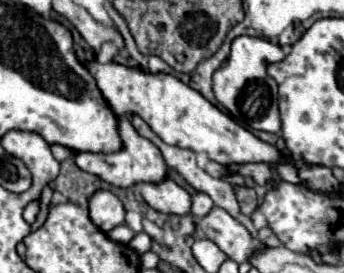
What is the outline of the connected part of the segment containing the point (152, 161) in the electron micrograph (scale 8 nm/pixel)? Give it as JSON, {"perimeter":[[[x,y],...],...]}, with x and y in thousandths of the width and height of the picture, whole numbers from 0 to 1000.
{"perimeter":[[[349,425],[343,432],[349,454],[349,513],[355,513],[355,549],[343,557],[320,557],[320,564],[267,564],[267,557],[227,557],[221,564],[221,601],[262,637],[279,637],[291,659],[326,674],[326,681],[349,681],[349,689],[378,689],[401,667],[465,667],[483,652],[483,601],[477,579],[465,571],[465,549],[424,505],[413,505],[390,462],[378,454],[372,425]]]}

